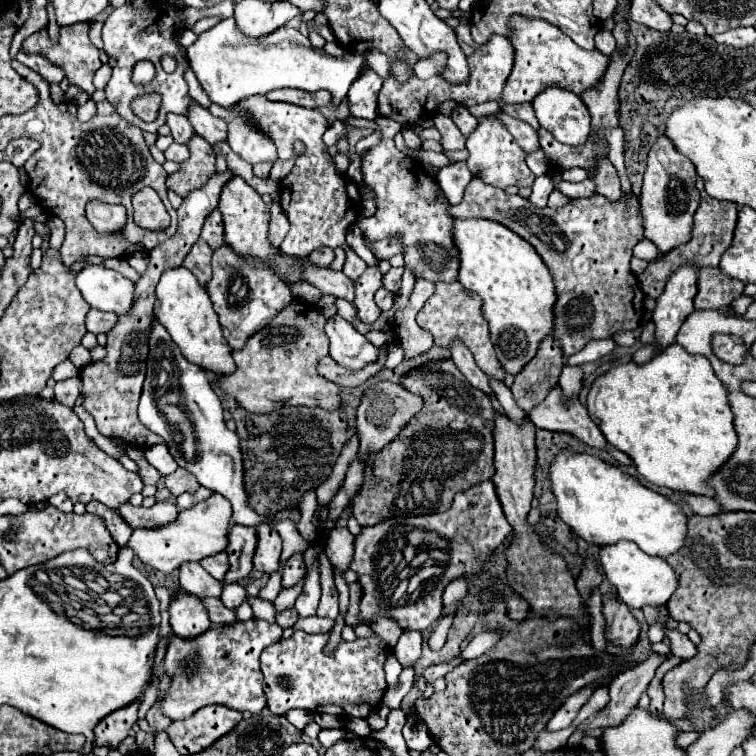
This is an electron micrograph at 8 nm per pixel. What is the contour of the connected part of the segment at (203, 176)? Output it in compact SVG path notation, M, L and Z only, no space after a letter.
M194 134L188 140L188 150L190 158L180 164L178 172L168 174L166 180L168 190L174 190L180 196L186 196L196 188L202 188L216 172L216 154L202 136Z

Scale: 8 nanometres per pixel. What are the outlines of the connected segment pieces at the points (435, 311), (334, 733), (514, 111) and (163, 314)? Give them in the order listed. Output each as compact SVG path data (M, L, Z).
M436 282L436 292L428 298L424 308L418 312L416 320L422 328L426 328L434 336L434 342L440 346L448 346L454 338L460 338L470 348L470 352L474 354L476 364L486 374L502 380L504 372L500 370L500 362L498 362L494 346L490 342L488 324L480 314L480 304L482 304L480 296L464 290L462 284L458 284L458 282Z
M324 728L320 732L320 736L318 736L318 740L320 740L320 744L324 748L330 748L334 742L338 742L342 738L344 738L344 730L342 728Z
M506 104L504 110L508 110L510 116L520 118L520 120L524 120L526 124L530 124L534 130L540 128L540 126L538 126L538 120L536 120L536 116L534 116L532 104Z
M178 266L178 268L170 268L170 270L162 272L162 278L156 286L154 314L190 362L194 362L214 374L234 372L234 360L230 356L232 348L226 344L226 338L222 336L222 328L218 324L218 314L212 308L206 288L200 286L196 276L188 268Z

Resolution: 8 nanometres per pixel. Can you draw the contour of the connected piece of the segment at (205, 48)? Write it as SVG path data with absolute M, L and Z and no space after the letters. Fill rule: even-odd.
M226 18L214 28L202 32L198 40L188 46L188 62L202 84L208 98L218 106L232 106L238 100L254 94L268 94L276 88L300 88L308 92L328 90L332 104L338 106L346 98L352 80L366 66L364 56L346 52L342 58L332 58L324 50L316 50L308 36L296 28L282 26L258 40L242 36L234 18Z

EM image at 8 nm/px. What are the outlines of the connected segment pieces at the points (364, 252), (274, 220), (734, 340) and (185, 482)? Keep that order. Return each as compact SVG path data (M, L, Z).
M354 224L350 230L348 230L348 234L346 234L346 242L348 242L348 246L368 264L368 266L376 266L376 256L364 246L364 238L362 238L362 232L360 232L360 228Z
M274 198L272 204L270 204L270 210L272 210L272 218L270 218L270 230L268 230L268 238L270 242L278 248L280 242L284 240L284 236L288 234L288 218L280 206L280 200Z
M718 334L712 340L714 346L714 354L730 364L740 364L744 360L746 354L746 346L742 344L742 340L738 336L730 336L730 334Z
M178 468L176 472L172 472L172 474L168 474L168 476L164 476L164 480L166 480L166 486L168 486L168 490L174 494L174 496L178 496L178 494L182 494L182 492L192 492L192 490L198 490L198 480L196 480L196 476L192 474L192 472L188 472L186 468Z

